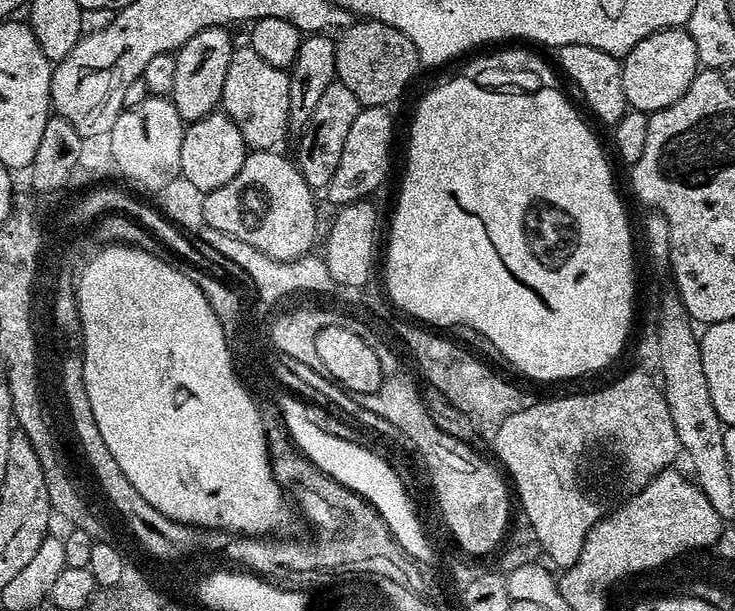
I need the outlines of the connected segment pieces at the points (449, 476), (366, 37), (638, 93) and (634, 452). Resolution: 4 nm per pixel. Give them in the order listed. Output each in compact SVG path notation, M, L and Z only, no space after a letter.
M389 375L377 392L359 394L358 404L363 410L373 411L378 418L384 419L389 429L397 428L421 452L423 462L431 463L435 473L432 486L438 512L444 515L444 524L452 531L453 538L472 556L495 553L510 528L510 488L501 469L491 459L461 447L457 440L448 439L447 434L441 435L433 427L417 381L415 384L408 376Z
M361 19L350 24L339 33L336 40L336 79L358 102L365 108L388 108L407 90L416 76L416 71L421 71L420 56L416 47L406 34L394 30L394 26L386 26L377 20Z
M668 28L638 42L638 46L623 57L620 66L622 90L626 90L629 109L651 114L674 106L694 82L697 71L694 38L684 28Z
M641 370L626 373L621 380L606 385L598 392L560 396L557 400L541 399L529 409L520 410L501 429L497 447L499 451L494 455L495 459L510 480L512 475L514 496L520 499L519 511L530 518L530 526L534 526L534 534L538 534L543 555L549 556L553 560L551 563L560 570L567 570L575 564L584 549L588 531L604 518L612 506L608 496L587 496L584 493L591 476L604 471L616 472L621 468L628 472L624 492L625 497L631 498L641 492L662 469L673 467L677 463L676 455L680 456L682 452L661 387Z

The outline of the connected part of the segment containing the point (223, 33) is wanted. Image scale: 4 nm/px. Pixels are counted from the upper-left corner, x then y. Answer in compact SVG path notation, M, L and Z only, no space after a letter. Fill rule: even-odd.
M227 27L207 28L190 38L175 53L174 86L170 93L172 105L185 122L200 120L217 111L222 98L222 86L226 83L226 66L234 51L232 36Z

